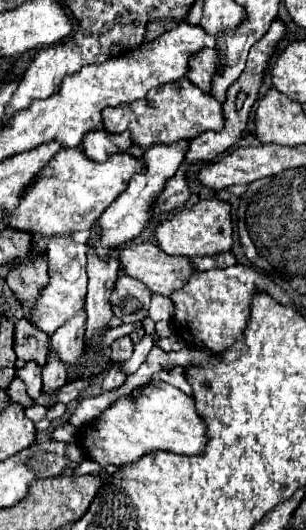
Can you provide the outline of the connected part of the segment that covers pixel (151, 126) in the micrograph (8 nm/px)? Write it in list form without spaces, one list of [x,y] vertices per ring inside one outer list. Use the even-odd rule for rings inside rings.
[[[180,78],[178,82],[170,82],[166,86],[160,86],[150,90],[144,100],[138,100],[130,106],[118,106],[118,108],[106,108],[102,112],[104,128],[108,132],[122,132],[128,130],[134,144],[148,148],[154,142],[158,144],[174,144],[178,140],[192,140],[198,134],[206,130],[222,130],[224,116],[222,116],[222,104],[212,98],[210,94],[204,94],[194,84],[188,82],[188,78]]]

